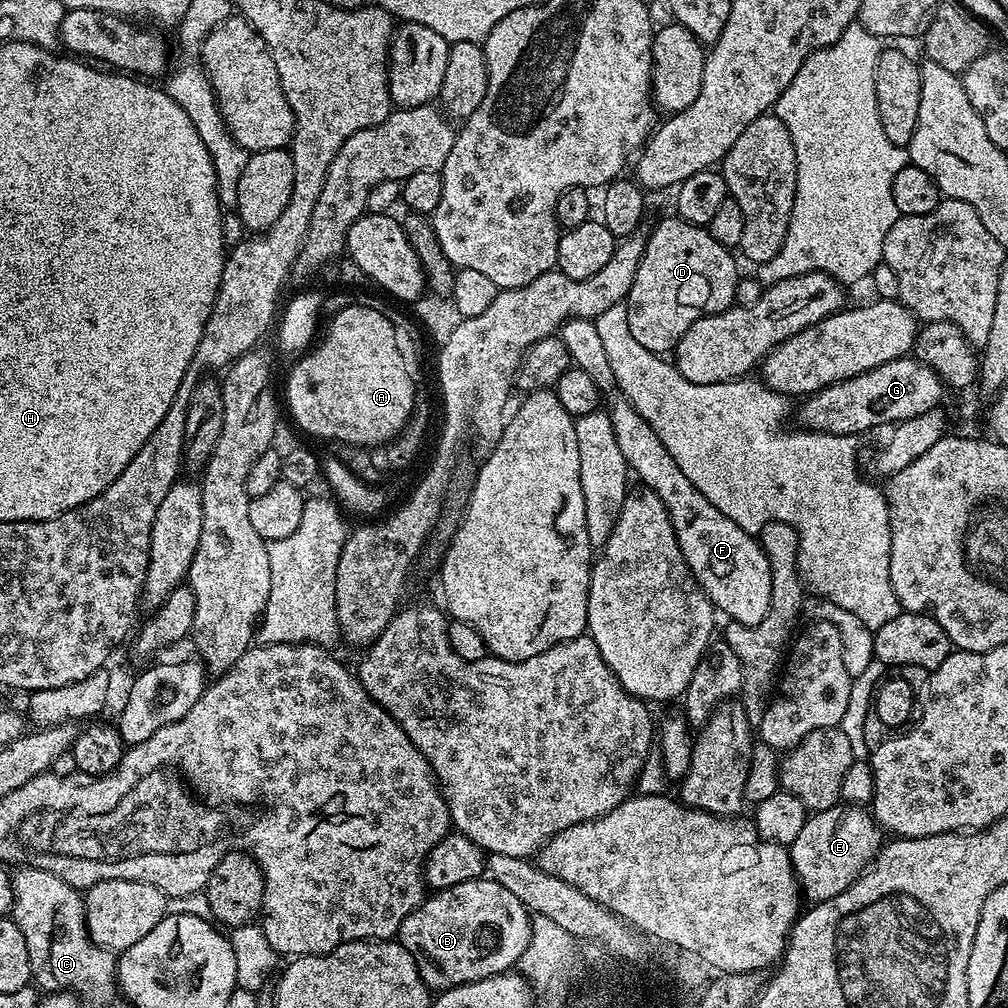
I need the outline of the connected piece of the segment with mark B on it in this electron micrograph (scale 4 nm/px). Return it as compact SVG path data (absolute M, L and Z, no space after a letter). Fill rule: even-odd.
M481 878L433 891L402 922L398 943L414 958L425 985L443 990L513 969L531 936L532 921L524 904L506 886Z

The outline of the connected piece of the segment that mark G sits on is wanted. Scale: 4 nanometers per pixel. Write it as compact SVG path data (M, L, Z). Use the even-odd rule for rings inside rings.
M911 355L899 356L882 366L874 366L874 370L813 392L801 403L804 405L800 408L799 427L809 432L859 437L860 432L883 424L895 426L906 418L918 418L918 414L926 414L926 410L941 407L944 392L944 381L930 366Z

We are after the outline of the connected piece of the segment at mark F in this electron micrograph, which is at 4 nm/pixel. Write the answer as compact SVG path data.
M608 384L608 388L601 390L600 394L604 401L605 411L611 421L614 436L616 436L616 443L625 458L631 475L633 477L636 475L643 487L658 494L658 498L666 506L666 510L670 514L670 522L674 526L674 534L678 538L678 546L682 550L682 558L691 570L696 583L710 598L713 606L723 615L725 612L729 616L727 618L729 621L738 624L762 622L762 618L766 618L766 610L770 610L772 575L766 554L760 549L759 539L738 522L726 518L726 514L722 514L722 510L718 510L718 506L714 506L710 502L710 498L706 498L706 494L702 494L702 490L698 490L698 486L694 486L694 482L690 482L690 478L686 478L686 474L682 474L678 462L674 462L674 458L670 458L669 452L659 441L654 430L650 428L650 424L619 393L616 384Z

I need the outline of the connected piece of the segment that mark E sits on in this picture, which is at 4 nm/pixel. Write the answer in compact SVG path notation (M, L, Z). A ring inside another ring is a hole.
M837 806L812 812L790 845L792 869L809 901L829 900L849 888L875 860L882 847L882 829L864 806Z

